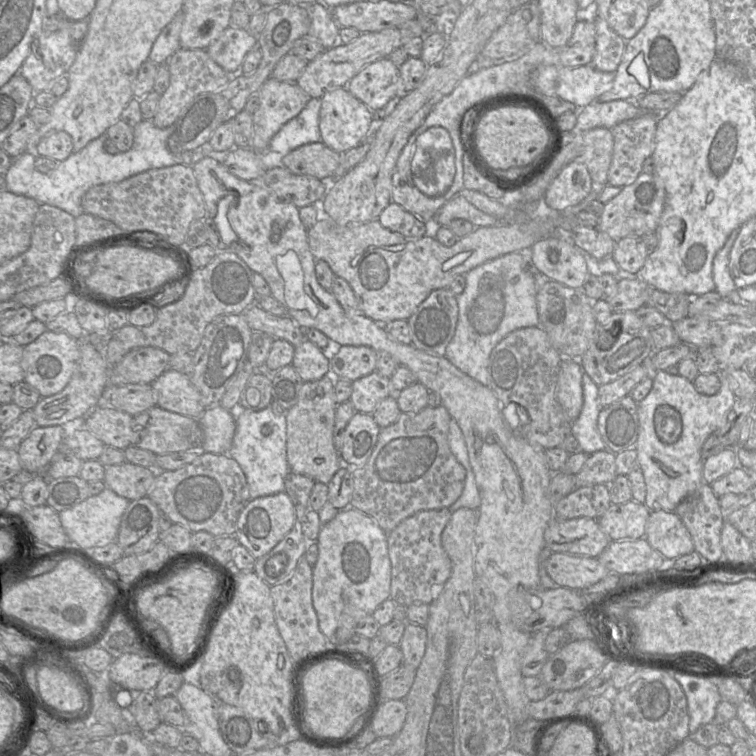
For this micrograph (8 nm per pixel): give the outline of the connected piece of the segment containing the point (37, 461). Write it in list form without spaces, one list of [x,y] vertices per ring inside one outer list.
[[[34,426],[17,448],[24,474],[44,474],[60,450],[65,427],[71,426]]]

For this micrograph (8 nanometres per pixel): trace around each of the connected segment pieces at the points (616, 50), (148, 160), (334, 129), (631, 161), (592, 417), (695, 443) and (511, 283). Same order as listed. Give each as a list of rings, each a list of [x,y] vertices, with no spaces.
[[[597,15],[595,53],[590,63],[596,70],[615,72],[622,60],[626,40],[610,28],[608,23]]]
[[[142,119],[134,127],[134,142],[128,151],[115,155],[107,153],[104,149],[104,142],[107,140],[105,133],[90,141],[82,150],[73,152],[67,159],[58,162],[56,168],[48,173],[39,172],[35,168],[35,152],[26,151],[13,159],[5,174],[5,189],[17,195],[32,198],[39,204],[58,207],[76,218],[84,213],[81,204],[84,194],[94,186],[121,182],[141,172],[174,164],[193,166],[204,156],[211,157],[223,164],[227,152],[215,151],[207,146],[200,150],[186,151],[180,154],[171,153],[167,148],[167,140],[174,130],[175,123],[166,128],[158,128],[152,120]]]
[[[346,87],[321,97],[319,129],[322,142],[343,154],[358,146],[370,131],[373,111],[355,98]]]
[[[654,113],[623,121],[611,130],[614,139],[608,185],[624,187],[642,173],[643,162],[655,149],[658,117]]]
[[[583,373],[584,403],[580,415],[572,423],[572,435],[579,443],[579,451],[592,454],[607,450],[598,430],[598,416],[603,407],[599,401],[599,385],[587,373]]]
[[[720,365],[716,374],[721,387],[716,394],[707,396],[699,393],[692,381],[679,374],[655,371],[651,391],[638,403],[639,433],[635,448],[646,484],[645,505],[650,512],[675,512],[684,498],[705,483],[702,446],[722,426],[722,420],[736,399],[729,386],[726,369]]]
[[[512,252],[487,261],[465,274],[466,285],[457,296],[459,307],[458,321],[454,337],[446,348],[445,357],[460,371],[489,386],[488,364],[494,347],[511,332],[531,326],[540,326],[537,291],[542,281],[551,280],[534,271],[526,256],[521,252]]]

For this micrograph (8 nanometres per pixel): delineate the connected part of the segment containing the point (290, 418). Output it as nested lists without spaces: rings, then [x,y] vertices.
[[[331,375],[316,381],[304,382],[297,403],[285,414],[286,452],[290,471],[324,484],[328,484],[342,466],[342,459],[333,443],[335,413],[338,406],[335,401],[334,383],[335,378]]]

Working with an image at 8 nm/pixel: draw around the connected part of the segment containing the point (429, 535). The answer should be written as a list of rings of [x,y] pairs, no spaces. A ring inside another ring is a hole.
[[[448,508],[423,510],[404,519],[391,532],[387,532],[388,553],[391,561],[390,598],[406,607],[414,603],[430,604],[437,591],[444,586],[451,575],[451,561],[441,543],[441,534],[449,522],[452,513]]]

